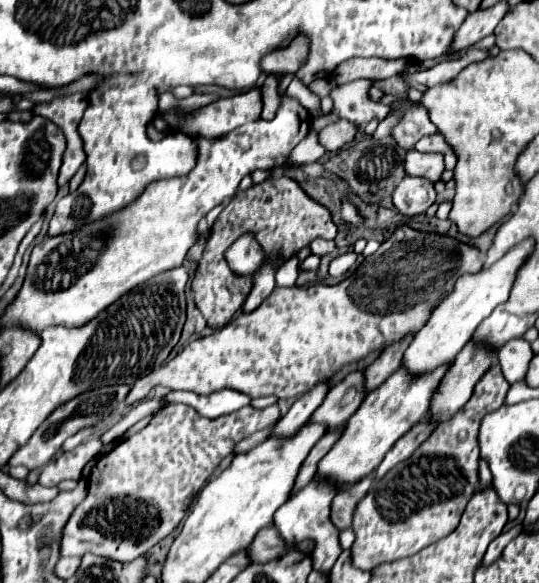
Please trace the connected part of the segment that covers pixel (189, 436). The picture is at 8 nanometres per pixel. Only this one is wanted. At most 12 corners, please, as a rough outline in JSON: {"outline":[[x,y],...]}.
{"outline":[[165,405],[97,459],[61,555],[145,555],[279,405]]}

